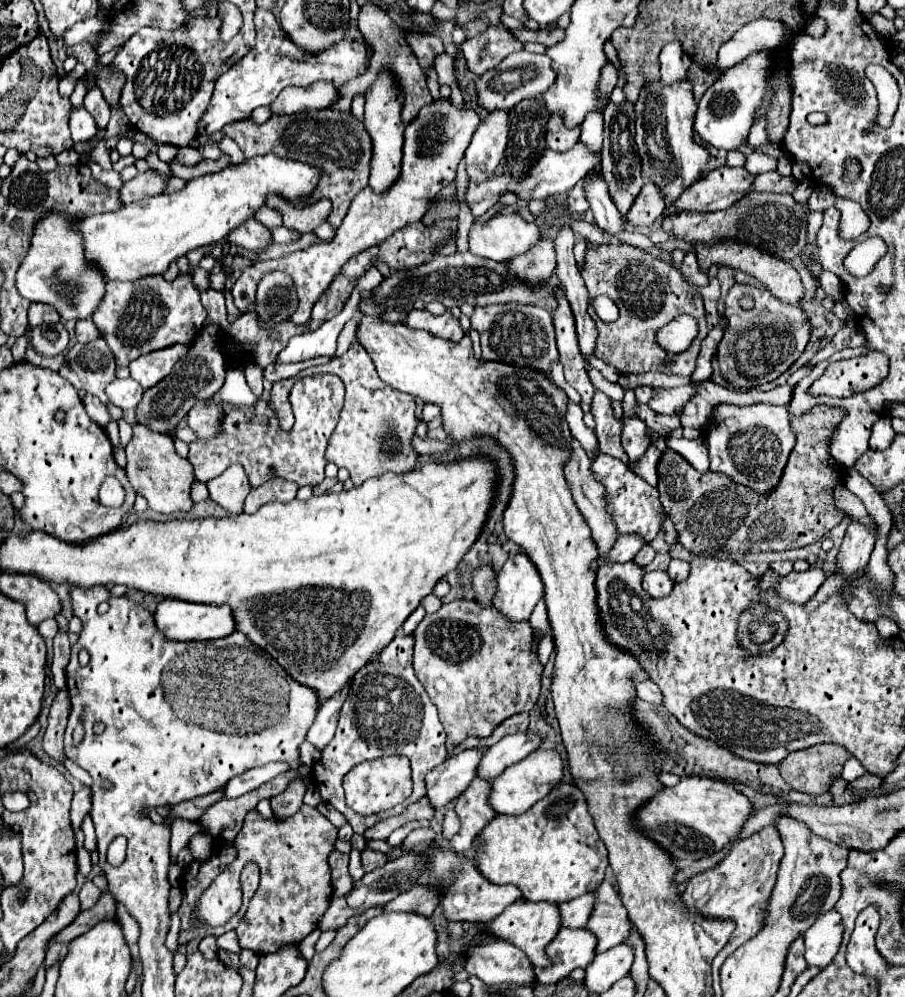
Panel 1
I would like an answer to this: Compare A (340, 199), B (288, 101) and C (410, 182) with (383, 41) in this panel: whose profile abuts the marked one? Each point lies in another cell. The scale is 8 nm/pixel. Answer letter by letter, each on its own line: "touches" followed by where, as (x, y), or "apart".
A: touches (340, 110)
B: touches (337, 98)
C: touches (419, 111)

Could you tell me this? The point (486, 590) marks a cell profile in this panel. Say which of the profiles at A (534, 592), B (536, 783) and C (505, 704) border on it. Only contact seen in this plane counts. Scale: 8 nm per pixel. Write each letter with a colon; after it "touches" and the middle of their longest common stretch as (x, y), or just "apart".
A: touches (495, 589)
B: apart
C: touches (482, 604)

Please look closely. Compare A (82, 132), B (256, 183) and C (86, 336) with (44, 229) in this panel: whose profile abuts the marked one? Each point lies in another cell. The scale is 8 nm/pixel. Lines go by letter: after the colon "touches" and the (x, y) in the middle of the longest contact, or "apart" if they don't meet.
A: apart
B: touches (84, 256)
C: touches (83, 319)

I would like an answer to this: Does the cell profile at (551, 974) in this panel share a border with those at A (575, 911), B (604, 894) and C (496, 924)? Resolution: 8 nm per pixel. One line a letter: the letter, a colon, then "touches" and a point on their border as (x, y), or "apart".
A: touches (572, 928)
B: touches (595, 937)
C: touches (545, 952)

